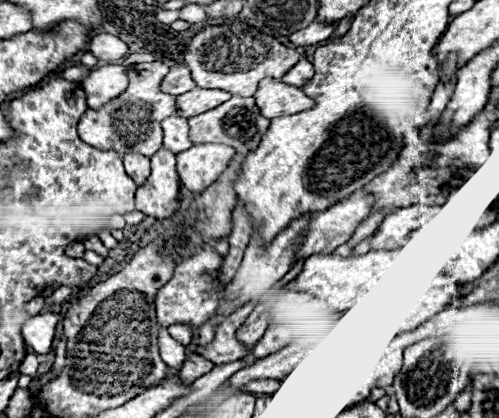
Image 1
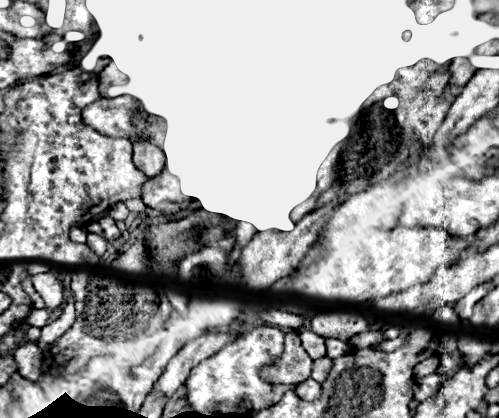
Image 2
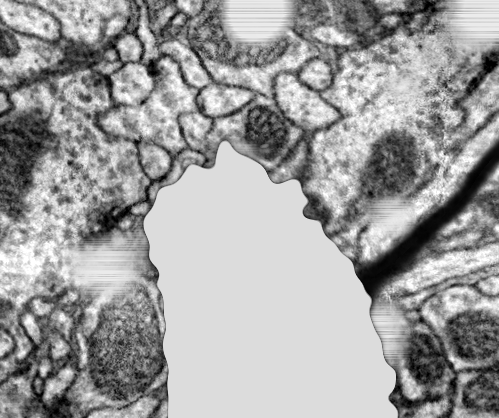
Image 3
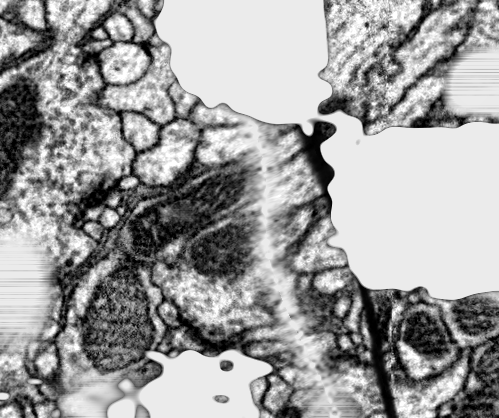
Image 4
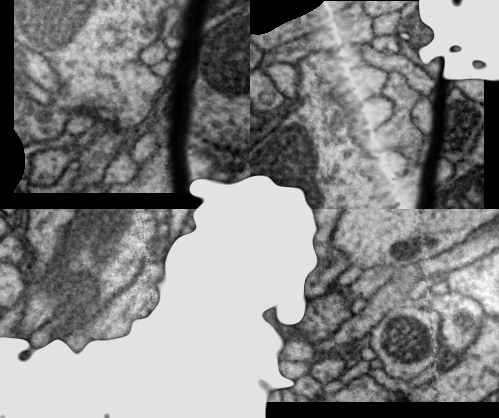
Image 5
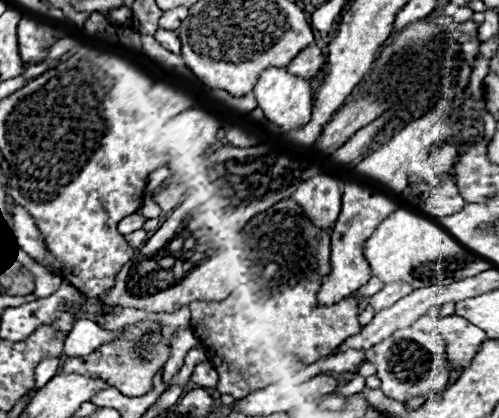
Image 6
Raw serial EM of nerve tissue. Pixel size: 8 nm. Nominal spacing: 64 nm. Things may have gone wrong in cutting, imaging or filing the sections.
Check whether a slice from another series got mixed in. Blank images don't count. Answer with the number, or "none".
none

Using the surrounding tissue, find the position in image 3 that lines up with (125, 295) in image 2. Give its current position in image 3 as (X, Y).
(127, 350)

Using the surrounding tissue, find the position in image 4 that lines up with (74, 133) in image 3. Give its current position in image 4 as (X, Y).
(56, 111)

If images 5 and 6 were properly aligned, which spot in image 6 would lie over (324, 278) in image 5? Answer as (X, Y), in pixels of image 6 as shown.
(338, 288)

